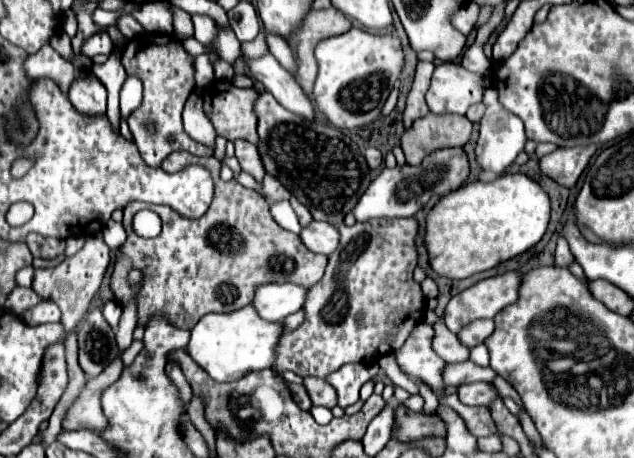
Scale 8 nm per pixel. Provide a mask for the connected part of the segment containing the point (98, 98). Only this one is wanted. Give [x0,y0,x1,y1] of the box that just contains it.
[70,76,106,116]

